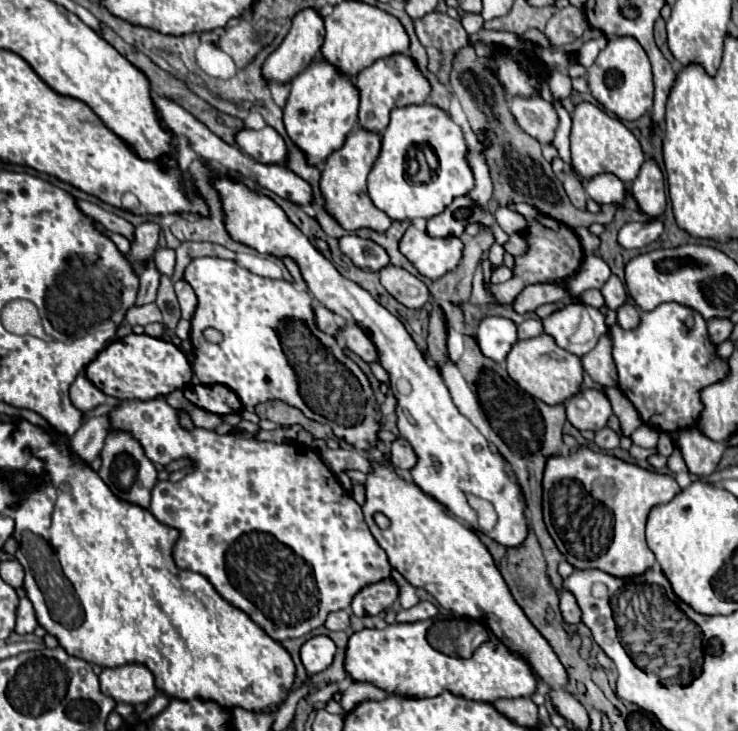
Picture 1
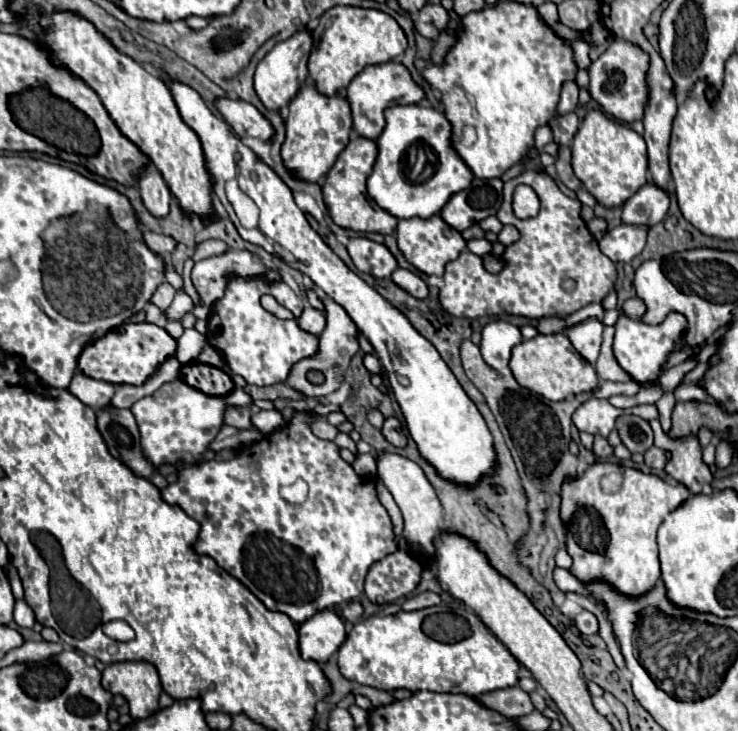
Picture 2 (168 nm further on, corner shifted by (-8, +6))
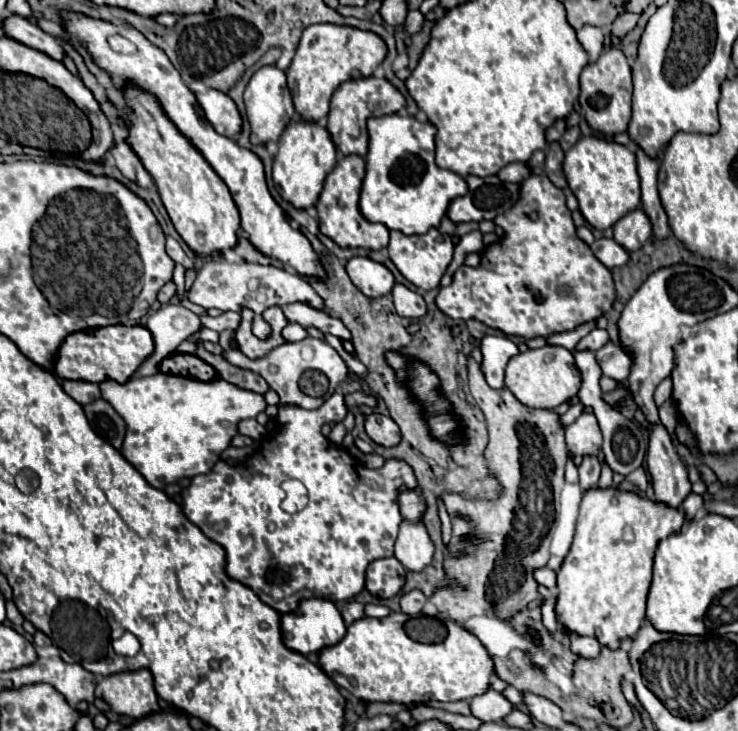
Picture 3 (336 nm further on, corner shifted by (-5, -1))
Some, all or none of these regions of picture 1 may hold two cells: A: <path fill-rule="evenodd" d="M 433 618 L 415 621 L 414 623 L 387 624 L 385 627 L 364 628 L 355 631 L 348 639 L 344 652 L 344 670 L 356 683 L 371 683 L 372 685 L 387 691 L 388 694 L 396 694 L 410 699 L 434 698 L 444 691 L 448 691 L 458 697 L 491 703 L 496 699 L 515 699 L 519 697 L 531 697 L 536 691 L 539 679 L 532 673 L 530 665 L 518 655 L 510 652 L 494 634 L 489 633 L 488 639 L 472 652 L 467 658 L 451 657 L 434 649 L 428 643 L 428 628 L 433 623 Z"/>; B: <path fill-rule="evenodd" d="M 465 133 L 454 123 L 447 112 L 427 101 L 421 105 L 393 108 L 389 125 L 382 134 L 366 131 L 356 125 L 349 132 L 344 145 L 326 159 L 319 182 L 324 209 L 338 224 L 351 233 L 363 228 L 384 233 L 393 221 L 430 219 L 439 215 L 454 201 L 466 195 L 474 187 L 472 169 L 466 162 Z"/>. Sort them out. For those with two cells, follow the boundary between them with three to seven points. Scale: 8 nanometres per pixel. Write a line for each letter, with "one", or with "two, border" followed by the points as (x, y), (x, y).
A: one
B: two, border (381, 134), (379, 152), (367, 173), (366, 189), (369, 198), (392, 221)

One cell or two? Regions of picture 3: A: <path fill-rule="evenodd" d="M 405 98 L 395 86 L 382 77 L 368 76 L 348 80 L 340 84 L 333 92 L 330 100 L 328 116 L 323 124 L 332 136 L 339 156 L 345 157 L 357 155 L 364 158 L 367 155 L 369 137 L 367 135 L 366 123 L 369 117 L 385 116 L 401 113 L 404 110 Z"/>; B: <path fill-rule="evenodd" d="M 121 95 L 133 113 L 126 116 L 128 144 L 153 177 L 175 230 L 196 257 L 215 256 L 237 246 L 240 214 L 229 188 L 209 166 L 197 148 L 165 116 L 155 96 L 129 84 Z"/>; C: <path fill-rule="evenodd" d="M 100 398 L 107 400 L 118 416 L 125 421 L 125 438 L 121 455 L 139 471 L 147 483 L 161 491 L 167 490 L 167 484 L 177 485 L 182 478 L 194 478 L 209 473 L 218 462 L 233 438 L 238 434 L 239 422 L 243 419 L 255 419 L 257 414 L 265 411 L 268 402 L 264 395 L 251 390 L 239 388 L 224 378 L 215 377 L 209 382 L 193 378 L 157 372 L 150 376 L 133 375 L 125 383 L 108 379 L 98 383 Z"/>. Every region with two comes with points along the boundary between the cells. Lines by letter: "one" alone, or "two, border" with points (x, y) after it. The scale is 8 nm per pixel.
A: one
B: one
C: one

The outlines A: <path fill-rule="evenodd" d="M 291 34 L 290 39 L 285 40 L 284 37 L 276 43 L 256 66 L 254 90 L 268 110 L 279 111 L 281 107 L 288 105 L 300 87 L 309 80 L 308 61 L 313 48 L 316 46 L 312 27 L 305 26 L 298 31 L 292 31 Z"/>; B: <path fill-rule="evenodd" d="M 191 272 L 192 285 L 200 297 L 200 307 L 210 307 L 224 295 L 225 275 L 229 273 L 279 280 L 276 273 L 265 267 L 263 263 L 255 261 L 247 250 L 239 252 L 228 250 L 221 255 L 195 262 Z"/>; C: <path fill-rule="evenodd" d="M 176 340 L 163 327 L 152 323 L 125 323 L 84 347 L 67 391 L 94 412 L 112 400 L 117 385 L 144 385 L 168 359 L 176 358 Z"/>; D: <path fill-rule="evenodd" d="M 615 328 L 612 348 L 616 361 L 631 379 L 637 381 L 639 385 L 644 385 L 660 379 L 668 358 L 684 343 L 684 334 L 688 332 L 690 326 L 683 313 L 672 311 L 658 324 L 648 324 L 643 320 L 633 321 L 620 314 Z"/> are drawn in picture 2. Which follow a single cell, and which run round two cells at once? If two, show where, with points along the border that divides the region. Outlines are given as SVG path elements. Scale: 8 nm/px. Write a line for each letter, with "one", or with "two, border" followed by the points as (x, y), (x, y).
A: one
B: one
C: two, border (77, 368), (93, 378), (105, 380), (114, 386)
D: one

